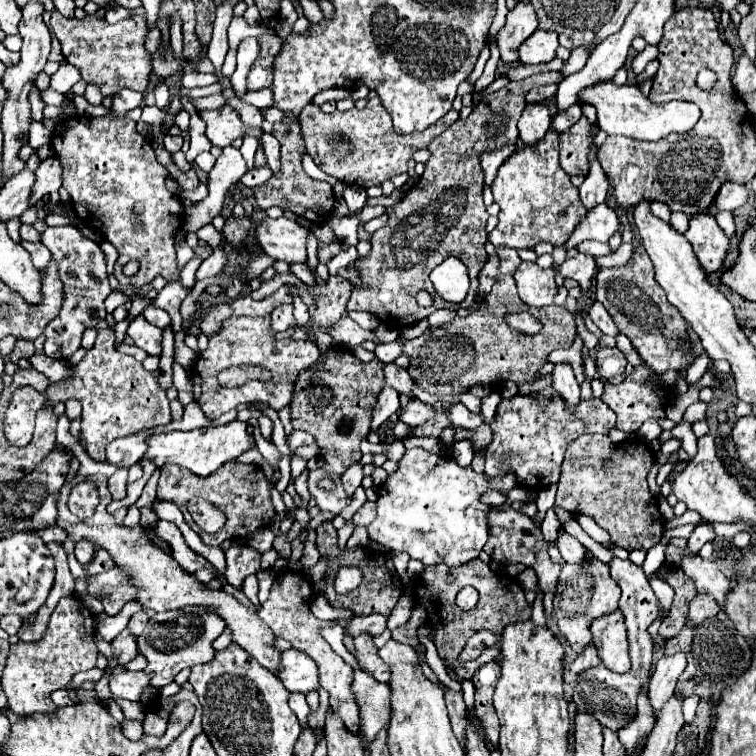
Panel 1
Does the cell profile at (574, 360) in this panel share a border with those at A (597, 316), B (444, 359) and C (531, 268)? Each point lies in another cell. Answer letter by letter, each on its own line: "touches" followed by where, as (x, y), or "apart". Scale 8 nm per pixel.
A: apart
B: touches (561, 348)
C: apart

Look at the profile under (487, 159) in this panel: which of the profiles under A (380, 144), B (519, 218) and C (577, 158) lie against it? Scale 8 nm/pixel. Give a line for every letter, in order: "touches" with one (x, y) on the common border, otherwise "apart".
A: apart
B: touches (501, 165)
C: apart

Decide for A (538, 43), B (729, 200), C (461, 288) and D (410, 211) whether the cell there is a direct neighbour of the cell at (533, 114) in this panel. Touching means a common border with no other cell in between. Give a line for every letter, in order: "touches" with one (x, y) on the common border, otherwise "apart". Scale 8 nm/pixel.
A: apart
B: apart
C: apart
D: touches (517, 123)

